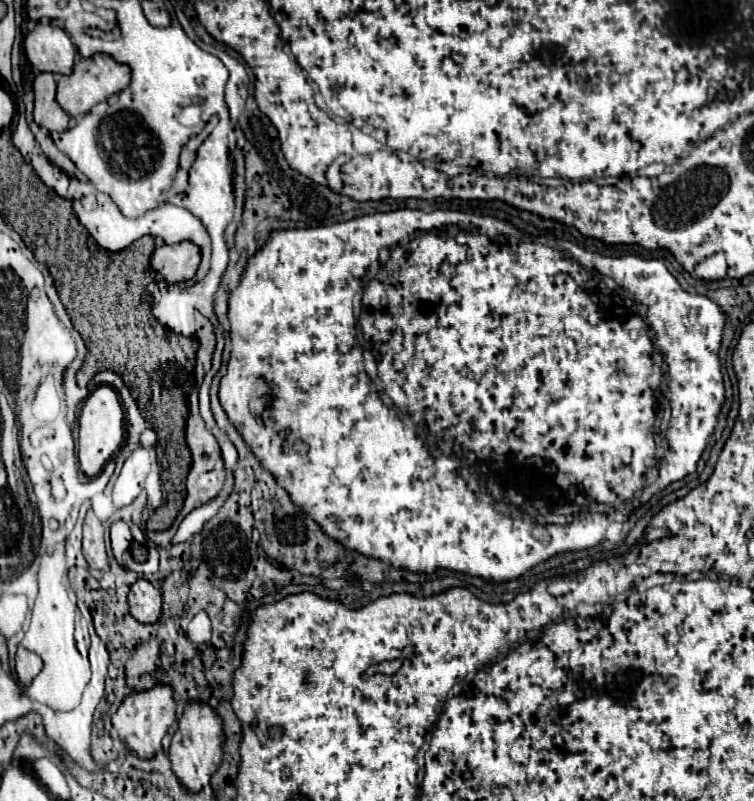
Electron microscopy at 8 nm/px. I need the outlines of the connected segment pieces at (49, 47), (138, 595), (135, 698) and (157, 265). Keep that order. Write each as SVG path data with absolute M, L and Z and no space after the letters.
M38 23L24 39L24 53L38 71L70 75L76 47L64 29L52 27L50 23Z
M138 579L128 593L132 617L140 623L156 623L162 613L162 593L150 581Z
M156 685L150 691L140 691L124 699L120 709L112 715L110 736L124 741L128 749L136 753L140 759L150 759L156 755L156 751L162 749L162 739L174 721L176 721L176 703L172 699L172 689L168 685Z
M190 241L156 247L150 257L150 265L168 283L188 281L196 275L200 265L200 247Z

